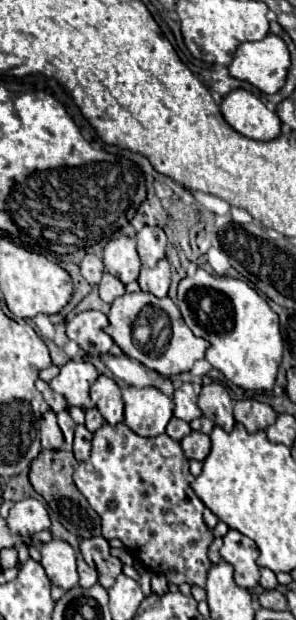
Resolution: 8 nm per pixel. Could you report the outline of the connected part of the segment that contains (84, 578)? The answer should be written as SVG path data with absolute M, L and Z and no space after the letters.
M81 554L77 556L77 574L79 574L79 586L83 586L83 588L91 588L97 582L97 570L87 566L87 562L81 558Z

